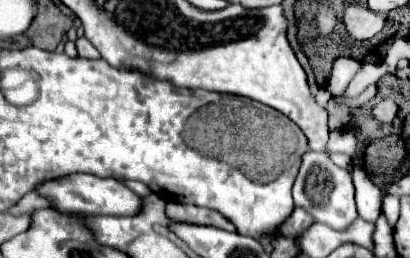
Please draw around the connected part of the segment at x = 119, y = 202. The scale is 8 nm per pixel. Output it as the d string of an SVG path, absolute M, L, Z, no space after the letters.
M70 175L58 181L46 181L36 189L38 193L46 195L54 209L72 211L72 213L86 213L86 215L118 215L118 217L134 217L140 213L144 199L130 191L124 183L116 179L100 179L94 175Z

